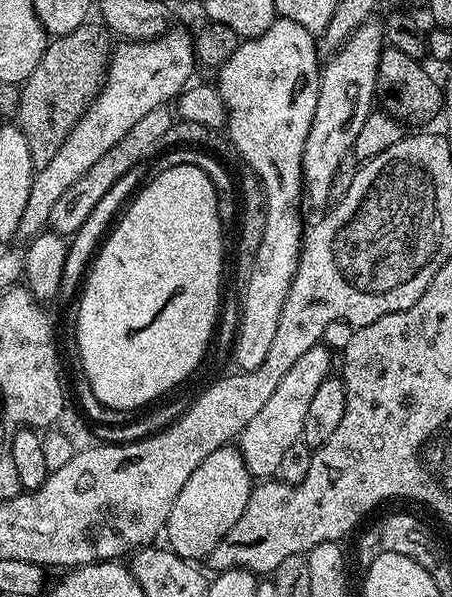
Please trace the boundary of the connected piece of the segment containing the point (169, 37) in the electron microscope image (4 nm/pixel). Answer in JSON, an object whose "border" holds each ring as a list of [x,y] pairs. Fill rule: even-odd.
{"border":[[[170,28],[155,40],[125,40],[120,43],[118,50],[116,47],[112,51],[101,90],[71,128],[59,152],[51,156],[51,164],[34,173],[31,192],[27,192],[27,205],[23,208],[23,216],[19,218],[16,232],[16,237],[22,238],[22,243],[29,243],[36,234],[42,233],[48,227],[48,217],[59,196],[118,144],[147,112],[172,103],[190,85],[192,78],[189,77],[193,74],[193,66],[198,65],[197,56],[193,53],[193,39],[192,33]]]}

